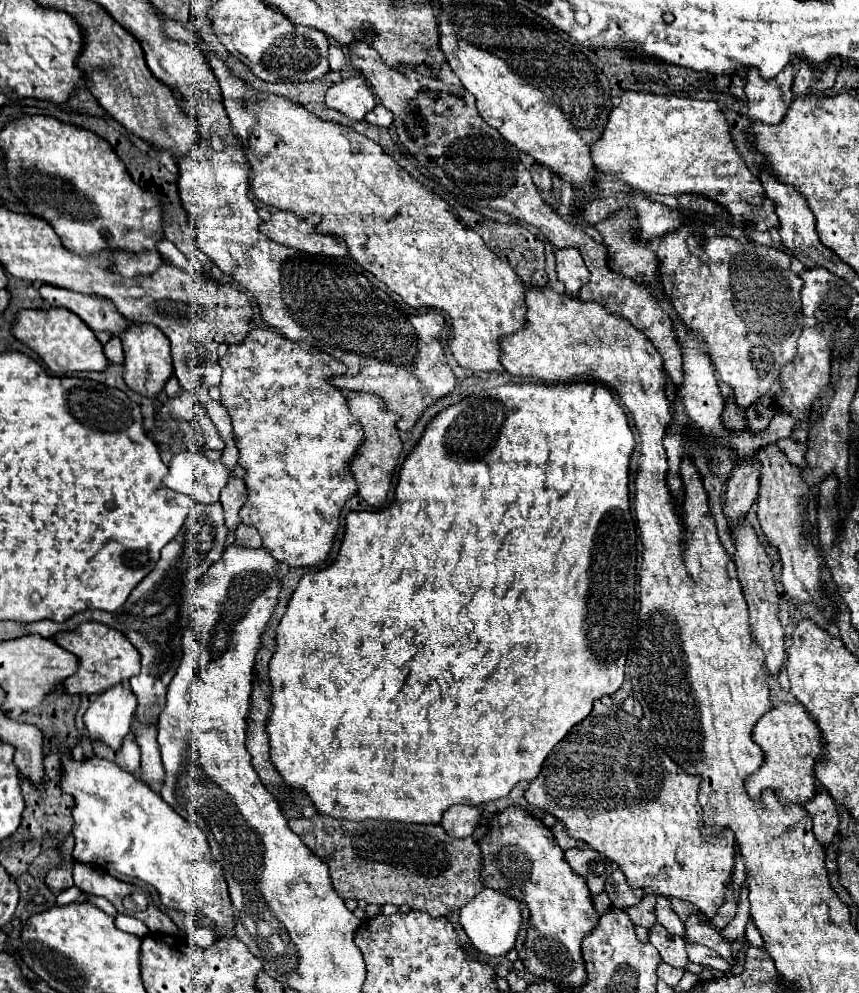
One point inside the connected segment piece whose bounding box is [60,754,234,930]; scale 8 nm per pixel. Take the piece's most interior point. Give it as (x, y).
(119, 824)

